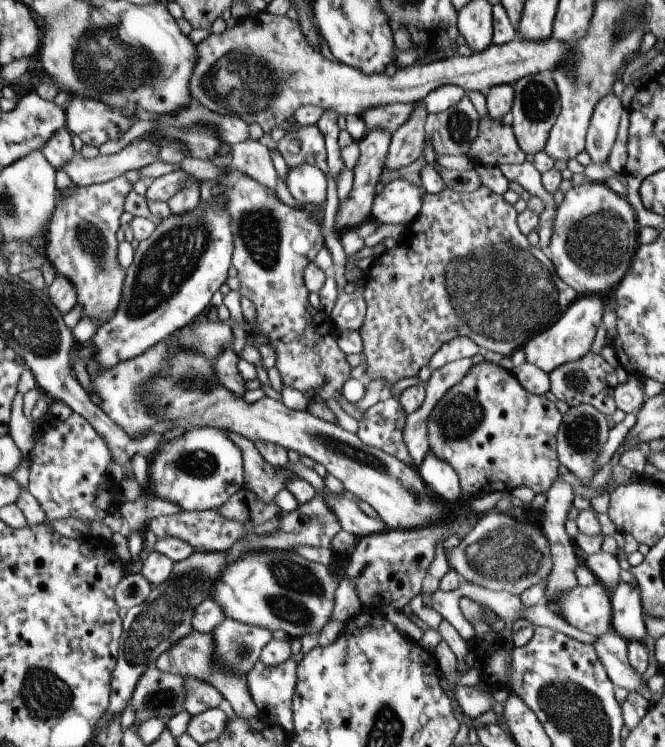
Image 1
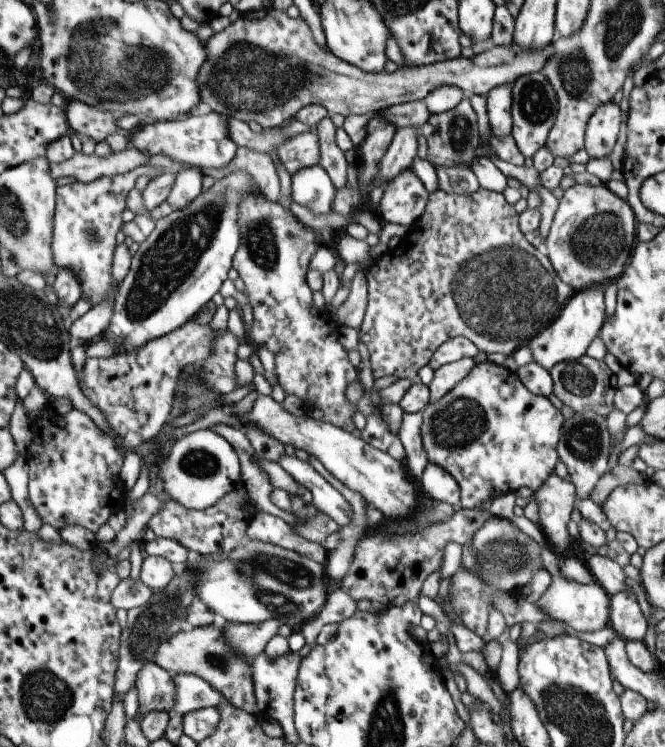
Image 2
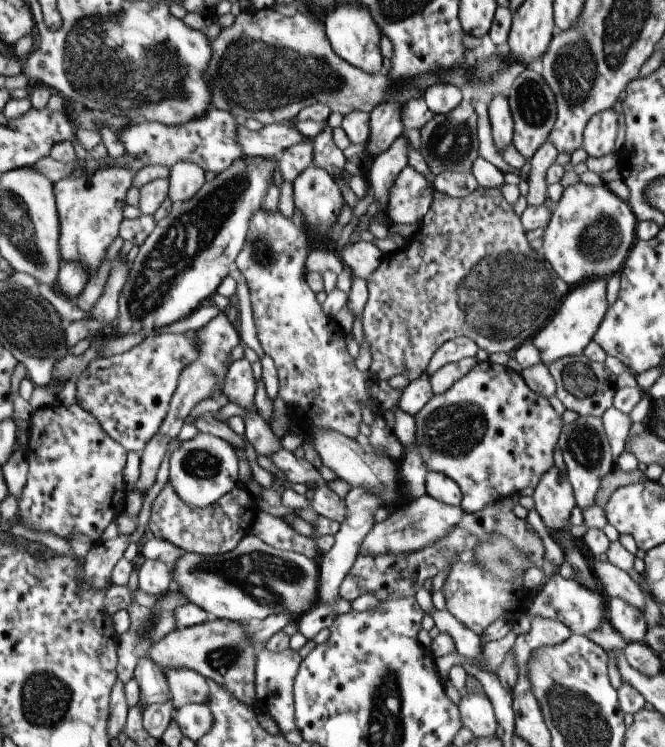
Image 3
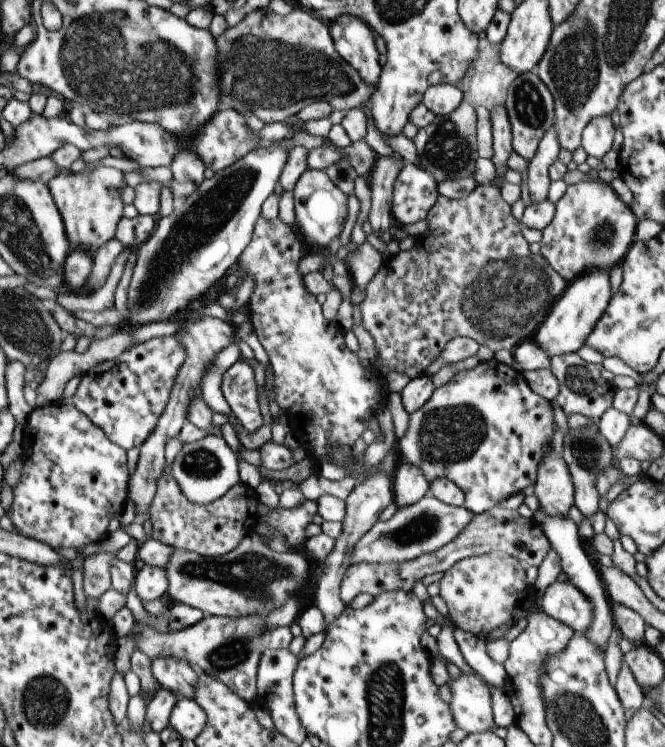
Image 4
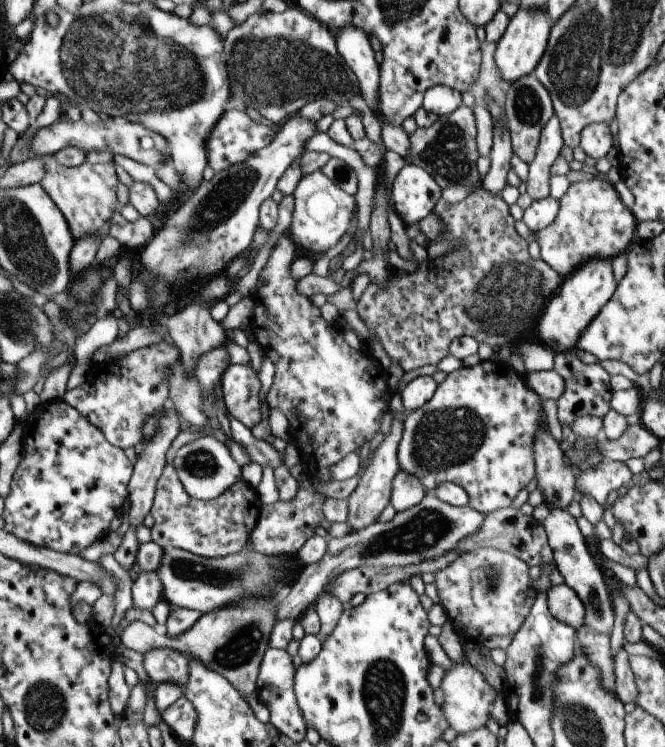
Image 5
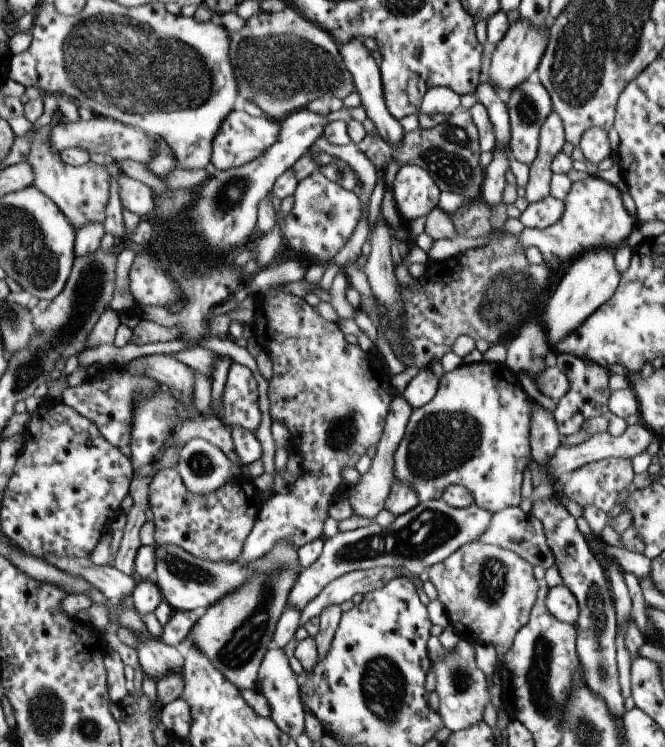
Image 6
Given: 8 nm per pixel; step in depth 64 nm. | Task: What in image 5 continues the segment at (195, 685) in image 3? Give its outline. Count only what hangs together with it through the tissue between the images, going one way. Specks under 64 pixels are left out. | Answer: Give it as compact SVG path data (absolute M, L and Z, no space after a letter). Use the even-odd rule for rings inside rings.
M156 647L141 656L143 671L152 685L176 683L184 688L188 672L185 655L166 647Z

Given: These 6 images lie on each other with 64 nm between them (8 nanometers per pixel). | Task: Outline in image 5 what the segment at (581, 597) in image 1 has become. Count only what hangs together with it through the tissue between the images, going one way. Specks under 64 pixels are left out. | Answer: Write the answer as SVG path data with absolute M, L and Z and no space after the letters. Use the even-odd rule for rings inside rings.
M564 583L546 590L546 608L558 621L575 630L581 627L584 609L579 598Z

